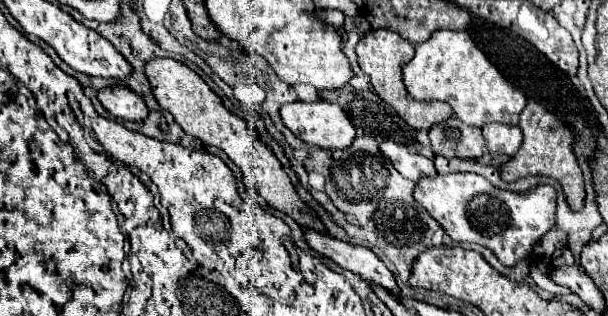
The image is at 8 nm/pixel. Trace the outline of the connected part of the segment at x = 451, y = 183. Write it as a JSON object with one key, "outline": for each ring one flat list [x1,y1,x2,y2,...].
{"outline":[[448,173,438,175,436,179,422,179,414,189,414,197,446,229,446,233,456,243,484,245,506,267,514,267,518,261,530,261,534,255,534,247,538,247,538,241,542,241,542,237,554,229,556,193,550,185,536,185,526,193,514,193,490,185,490,181,486,181,486,177,478,173]]}

